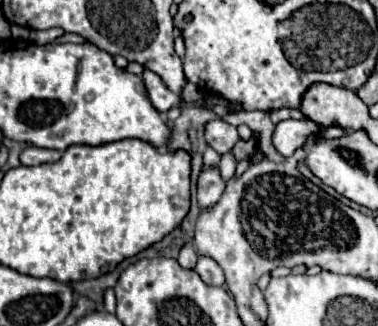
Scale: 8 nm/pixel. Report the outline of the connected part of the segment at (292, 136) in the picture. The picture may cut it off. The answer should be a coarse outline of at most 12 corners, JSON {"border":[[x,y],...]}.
{"border":[[282,120],[272,144],[282,156],[292,156],[324,126],[302,120]]}

